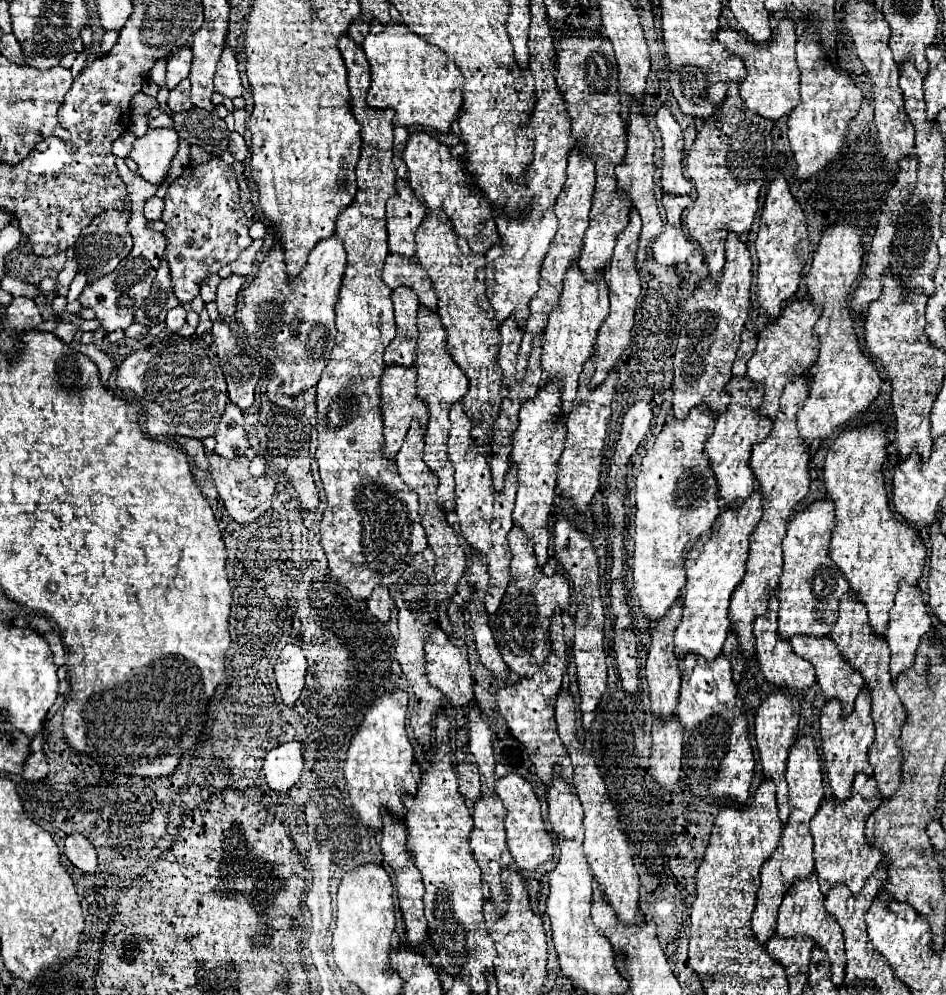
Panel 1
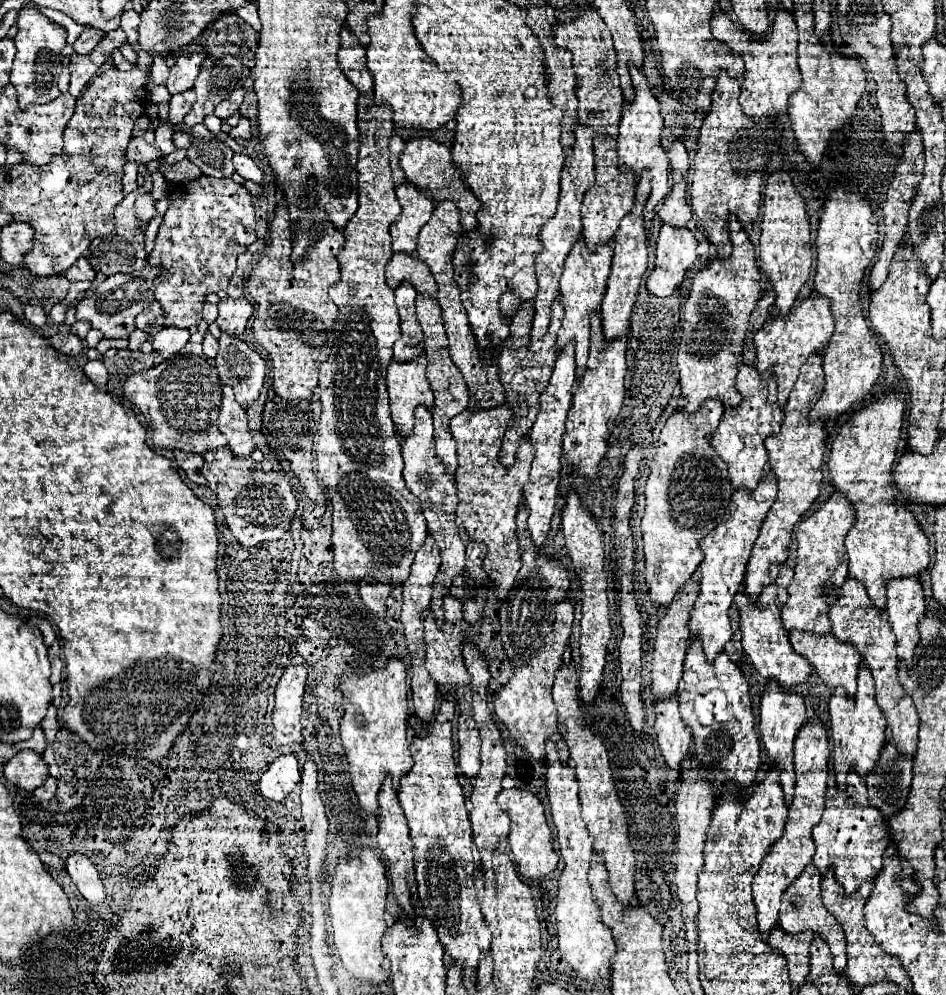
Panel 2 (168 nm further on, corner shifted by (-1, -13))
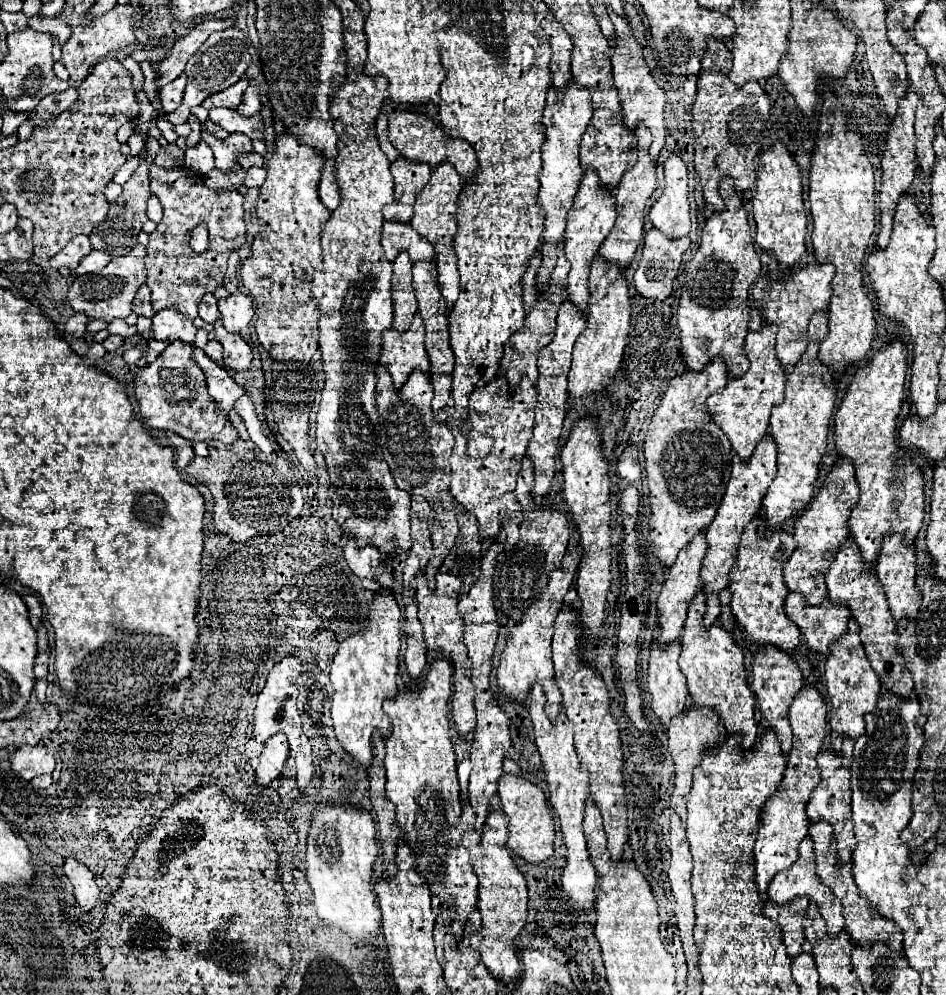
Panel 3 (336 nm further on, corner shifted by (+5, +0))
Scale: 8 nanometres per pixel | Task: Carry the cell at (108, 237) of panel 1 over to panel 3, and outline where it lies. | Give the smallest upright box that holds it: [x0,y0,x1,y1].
[91,148,149,256]

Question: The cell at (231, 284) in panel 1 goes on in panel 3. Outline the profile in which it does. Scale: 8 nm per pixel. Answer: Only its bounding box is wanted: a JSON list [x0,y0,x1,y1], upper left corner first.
[219,294,255,334]

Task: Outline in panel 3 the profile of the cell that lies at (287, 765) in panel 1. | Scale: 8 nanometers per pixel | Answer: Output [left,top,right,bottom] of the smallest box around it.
[253,730,289,786]

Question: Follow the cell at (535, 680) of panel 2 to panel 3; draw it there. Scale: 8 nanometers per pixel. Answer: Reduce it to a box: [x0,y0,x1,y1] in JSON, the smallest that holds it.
[497,546,581,720]

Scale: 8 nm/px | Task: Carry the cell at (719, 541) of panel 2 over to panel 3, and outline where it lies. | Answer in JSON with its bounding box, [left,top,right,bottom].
[701,436,777,626]

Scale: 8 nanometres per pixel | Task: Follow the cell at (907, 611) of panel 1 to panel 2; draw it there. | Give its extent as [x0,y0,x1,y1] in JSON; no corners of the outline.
[887,577,925,663]

